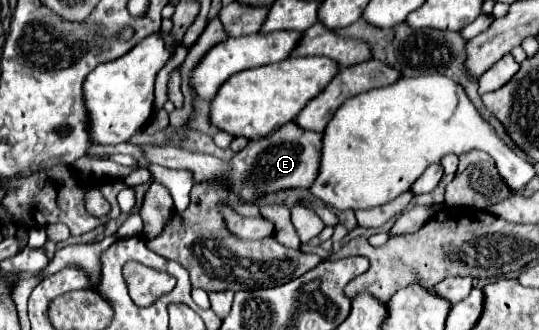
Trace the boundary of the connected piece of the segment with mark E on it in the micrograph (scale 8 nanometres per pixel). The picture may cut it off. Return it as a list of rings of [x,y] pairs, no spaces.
[[[296,122],[284,124],[274,134],[252,140],[248,146],[238,152],[230,162],[222,162],[210,154],[188,152],[180,148],[158,148],[158,146],[142,146],[146,158],[152,164],[160,164],[170,170],[188,168],[194,172],[194,180],[216,180],[222,178],[224,182],[232,182],[234,190],[248,202],[252,202],[260,194],[276,192],[282,188],[310,188],[320,172],[320,144],[322,132],[312,132],[300,128]]]

